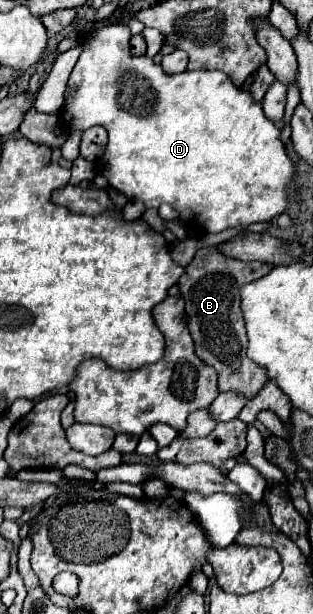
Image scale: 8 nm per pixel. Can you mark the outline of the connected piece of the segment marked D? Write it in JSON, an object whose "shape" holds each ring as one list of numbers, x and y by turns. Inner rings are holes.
{"shape":[[125,23,107,25,107,27,101,27,97,31,97,37,91,39,83,47,79,61,77,61,77,65,75,65,71,77,69,77,69,87,67,87,67,93,65,93,67,103,63,105,63,111,61,111,61,121,65,121,65,127,71,129,71,131,73,129,85,131,93,125,101,125,101,127,107,129,109,141,107,141,105,153,103,153,103,171,101,173,107,177,109,185,115,187,117,191,121,191,129,199,133,199,133,197,141,199,147,207,159,207,161,203,169,203,181,213,181,219,187,225,195,223,195,225,203,227,207,233,219,233,219,231,225,231,229,227,241,227,241,225,251,225,251,223,259,223,259,221,271,221,273,217,281,215,287,209,289,187,295,183,293,163,285,153,285,145,279,141,281,129,265,117,261,105,251,99,251,93,235,87,231,83,231,79,221,71,183,71,183,73,167,75,159,63,153,63,153,59,133,57,131,47,129,47,129,39,131,39,131,31]]}

